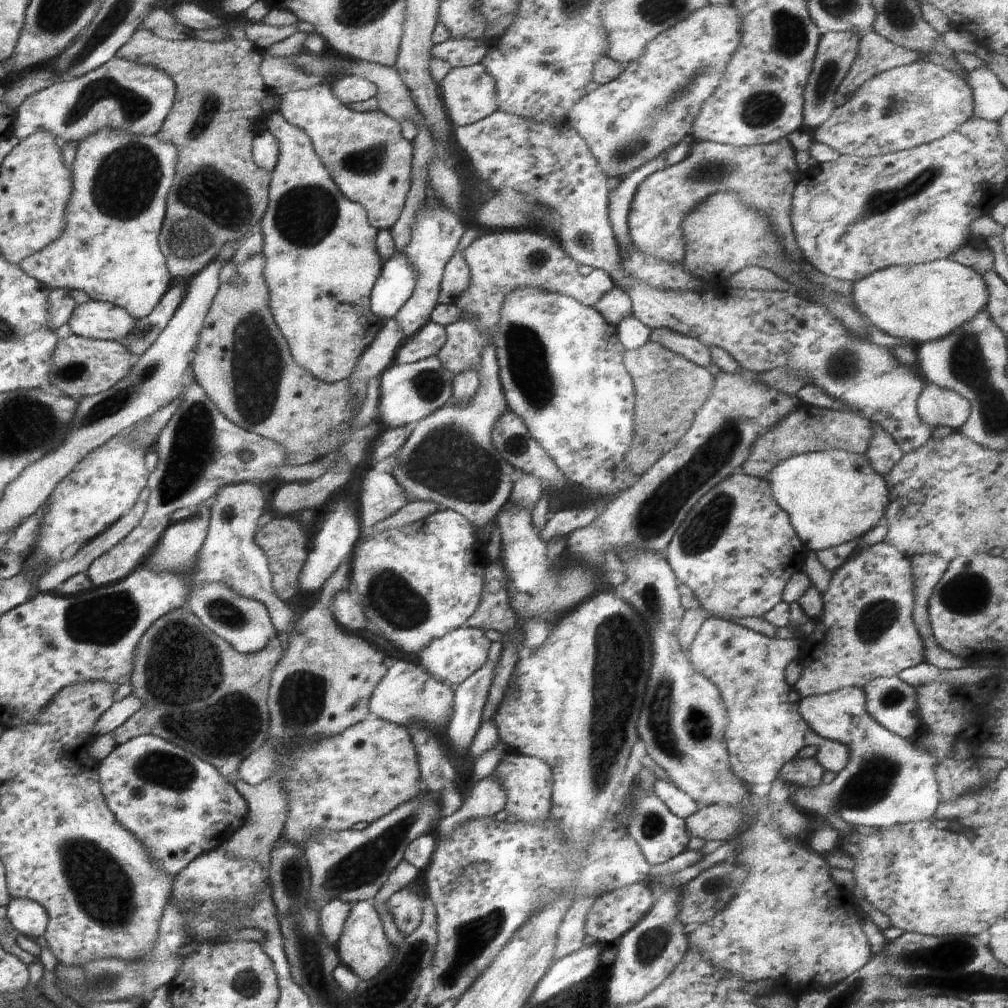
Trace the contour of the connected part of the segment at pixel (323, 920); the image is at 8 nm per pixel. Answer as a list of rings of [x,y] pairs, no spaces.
[[[335,899],[318,911],[319,930],[328,944],[336,946],[352,906],[350,902]]]

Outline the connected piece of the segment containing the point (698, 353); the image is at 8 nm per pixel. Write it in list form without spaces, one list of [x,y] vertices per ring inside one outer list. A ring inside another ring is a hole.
[[[664,328],[652,329],[650,340],[663,345],[667,350],[681,355],[697,366],[706,367],[713,363],[708,346],[675,331]]]

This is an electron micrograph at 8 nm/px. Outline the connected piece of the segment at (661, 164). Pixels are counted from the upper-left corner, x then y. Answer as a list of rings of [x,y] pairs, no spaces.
[[[666,153],[622,179],[609,194],[609,222],[618,247],[629,245],[629,211],[638,186],[650,175],[667,167]]]

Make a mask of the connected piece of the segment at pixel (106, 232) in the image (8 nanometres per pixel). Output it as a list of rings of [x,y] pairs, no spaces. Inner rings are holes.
[[[111,131],[110,133],[99,133],[77,145],[76,159],[71,170],[76,170],[76,198],[72,198],[72,210],[68,210],[68,234],[60,238],[60,242],[53,242],[39,253],[35,253],[27,260],[21,261],[19,267],[31,278],[44,284],[49,290],[66,289],[68,292],[83,291],[91,300],[105,301],[114,306],[123,307],[134,319],[141,320],[148,317],[152,310],[161,302],[164,294],[172,286],[172,276],[168,273],[166,262],[158,245],[158,238],[166,213],[167,195],[173,179],[175,178],[175,167],[178,154],[173,143],[160,141],[155,135],[130,135],[122,131]]]

